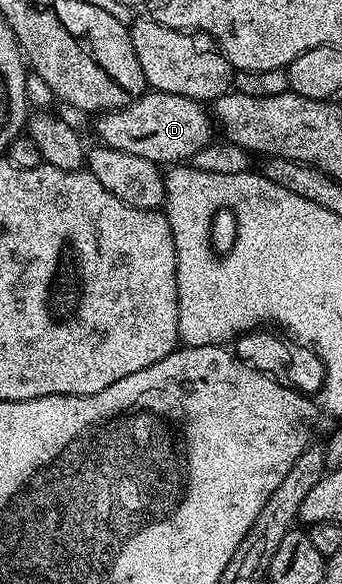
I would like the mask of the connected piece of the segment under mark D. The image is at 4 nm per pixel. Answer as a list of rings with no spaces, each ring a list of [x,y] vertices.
[[[160,90],[144,93],[120,110],[110,110],[99,115],[96,134],[103,145],[126,152],[130,156],[142,156],[157,164],[184,164],[200,149],[213,141],[214,118],[203,105],[193,98],[177,94],[164,94]]]

